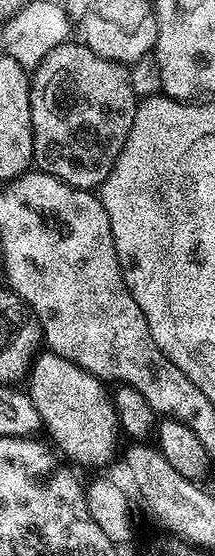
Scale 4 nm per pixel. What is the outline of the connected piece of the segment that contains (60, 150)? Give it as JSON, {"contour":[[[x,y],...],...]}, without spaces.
{"contour":[[[67,42],[52,49],[33,69],[30,76],[30,109],[34,131],[33,167],[60,178],[73,188],[97,189],[108,178],[120,158],[120,150],[128,142],[132,122],[136,118],[139,97],[126,77],[127,69],[116,61],[98,57],[79,42]]]}

